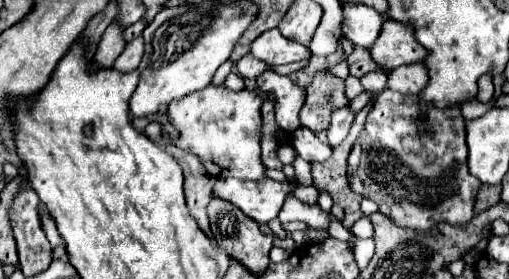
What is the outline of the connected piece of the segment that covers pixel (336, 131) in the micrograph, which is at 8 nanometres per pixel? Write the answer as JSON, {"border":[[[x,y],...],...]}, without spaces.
{"border":[[[349,106],[339,108],[339,112],[333,114],[331,126],[327,128],[327,140],[329,140],[329,146],[331,146],[331,148],[339,146],[339,144],[347,138],[353,120],[355,120],[355,114],[349,110]]]}

